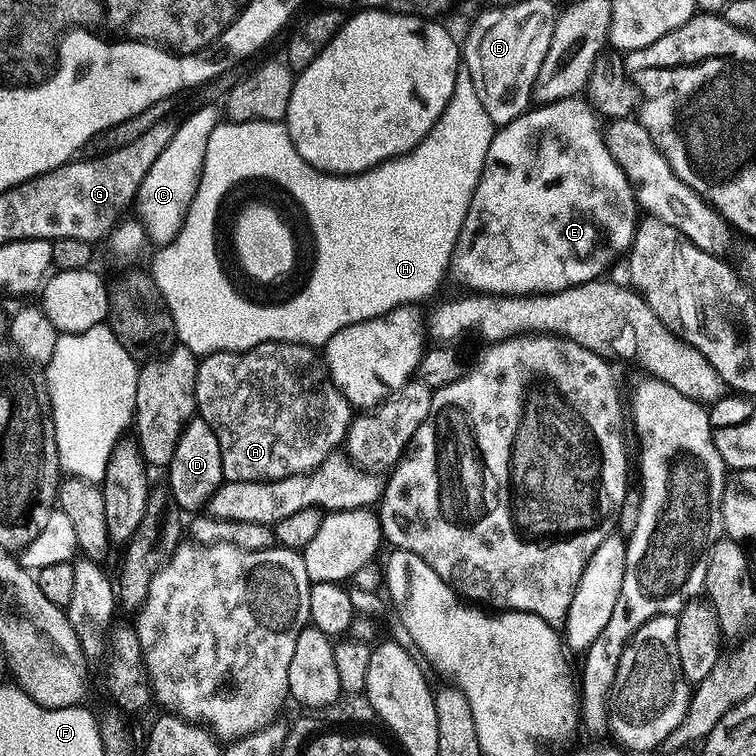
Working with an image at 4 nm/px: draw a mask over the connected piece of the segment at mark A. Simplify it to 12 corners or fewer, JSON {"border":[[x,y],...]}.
{"border":[[315,347],[196,366],[233,480],[312,472],[354,409]]}

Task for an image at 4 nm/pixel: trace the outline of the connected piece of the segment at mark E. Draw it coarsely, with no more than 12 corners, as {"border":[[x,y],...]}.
{"border":[[587,99],[493,131],[464,290],[561,292],[631,249],[636,193]]}

